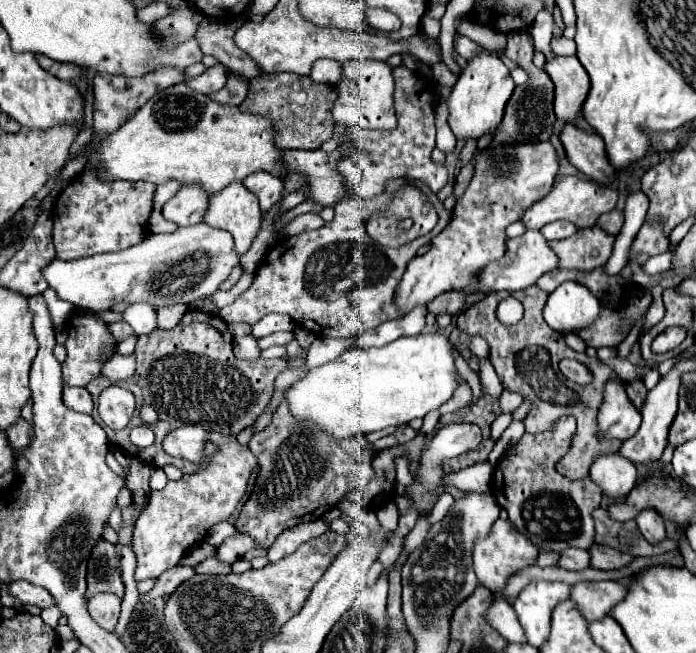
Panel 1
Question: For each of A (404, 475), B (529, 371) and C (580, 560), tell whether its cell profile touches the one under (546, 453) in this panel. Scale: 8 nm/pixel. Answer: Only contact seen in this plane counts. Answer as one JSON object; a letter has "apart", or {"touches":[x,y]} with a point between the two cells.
{"A":"apart","B":{"touches":[569,447]},"C":{"touches":[574,547]}}

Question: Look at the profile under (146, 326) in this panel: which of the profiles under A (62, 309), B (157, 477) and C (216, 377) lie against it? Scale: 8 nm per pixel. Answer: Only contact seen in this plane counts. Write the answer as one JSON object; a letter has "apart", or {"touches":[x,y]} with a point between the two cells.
{"A":"apart","B":"apart","C":{"touches":[147,333]}}

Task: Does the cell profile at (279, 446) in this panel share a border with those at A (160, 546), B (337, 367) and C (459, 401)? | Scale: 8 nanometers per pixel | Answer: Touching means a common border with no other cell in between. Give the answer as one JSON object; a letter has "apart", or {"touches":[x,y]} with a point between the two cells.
{"A":{"touches":[253,454]},"B":{"touches":[314,422]},"C":"apart"}

